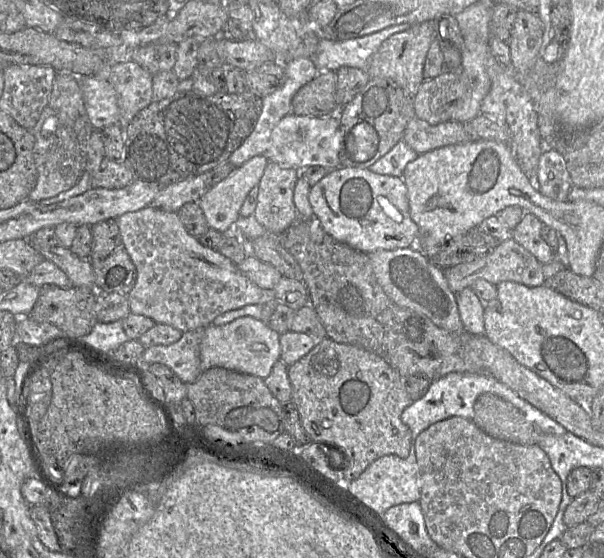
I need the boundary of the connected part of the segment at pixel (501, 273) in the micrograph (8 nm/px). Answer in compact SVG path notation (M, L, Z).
M513 238L499 242L494 249L474 261L443 269L443 273L450 289L455 293L471 286L477 279L484 279L495 285L504 281L512 281L529 287L537 287L546 283L542 264Z

